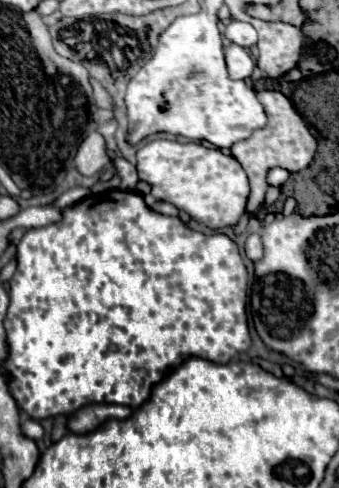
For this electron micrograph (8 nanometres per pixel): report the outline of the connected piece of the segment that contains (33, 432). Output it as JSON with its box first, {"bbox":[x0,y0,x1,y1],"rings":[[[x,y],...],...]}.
{"bbox":[21,419,44,441],"rings":[[[28,419],[28,421],[24,421],[22,423],[21,428],[26,437],[35,441],[42,439],[44,436],[44,429],[38,421],[32,421],[32,419]]]}

